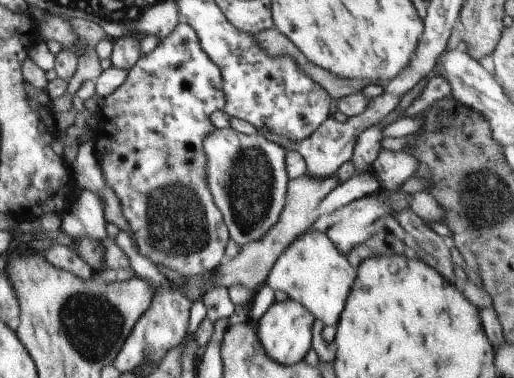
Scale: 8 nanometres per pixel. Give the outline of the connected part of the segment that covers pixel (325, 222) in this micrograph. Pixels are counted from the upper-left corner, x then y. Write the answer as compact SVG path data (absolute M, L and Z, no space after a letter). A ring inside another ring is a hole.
M345 206L334 209L318 218L310 228L308 234L304 232L292 244L284 250L282 256L276 260L274 268L270 270L266 286L272 290L282 290L289 298L300 302L315 318L321 320L326 326L337 326L339 316L344 308L350 288L356 280L358 268L354 268L348 258L340 254L341 249L336 250L337 244L332 242L329 231L332 220L340 218L344 214ZM316 232L328 232L316 234Z

